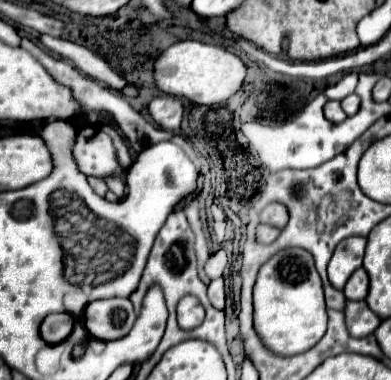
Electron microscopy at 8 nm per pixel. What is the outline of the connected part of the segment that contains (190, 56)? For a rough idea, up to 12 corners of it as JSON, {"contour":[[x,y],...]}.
{"contour":[[178,41],[154,65],[160,91],[218,105],[240,91],[242,59]]}

